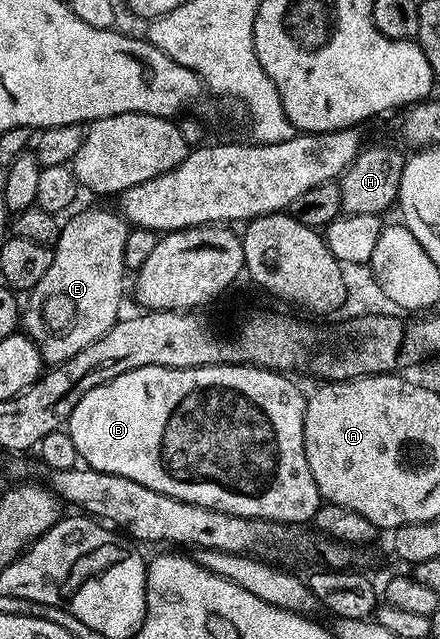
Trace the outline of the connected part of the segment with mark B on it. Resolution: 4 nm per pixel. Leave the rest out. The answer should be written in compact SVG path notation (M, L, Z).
M205 365L195 369L140 367L136 371L116 375L116 379L100 387L92 387L92 391L88 391L88 395L84 395L80 403L76 403L76 411L72 411L68 422L68 432L72 443L76 443L79 458L96 471L124 475L124 479L144 483L144 487L152 487L152 491L160 491L164 495L193 505L219 509L222 513L231 513L237 517L259 517L265 521L281 521L292 526L302 523L298 521L310 523L318 510L320 494L312 479L312 471L308 467L304 451L304 415L307 398L304 393L302 397L301 391L290 380L289 376L273 369L259 369L256 365Z

